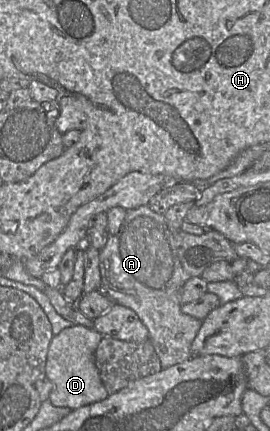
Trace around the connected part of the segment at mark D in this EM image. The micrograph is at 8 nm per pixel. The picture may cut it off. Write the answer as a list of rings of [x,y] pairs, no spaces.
[[[72,325],[53,336],[45,364],[45,376],[52,383],[48,400],[53,406],[75,410],[109,396],[95,365],[95,351],[102,338],[101,333],[83,325]]]

